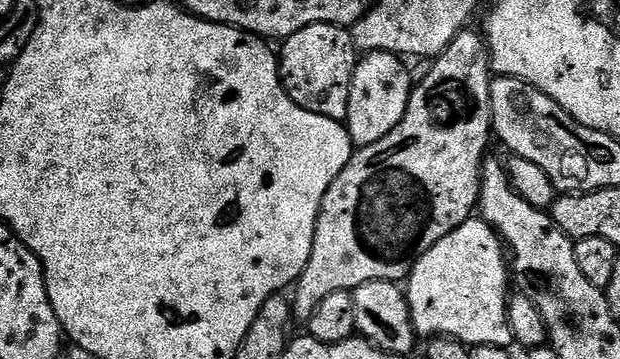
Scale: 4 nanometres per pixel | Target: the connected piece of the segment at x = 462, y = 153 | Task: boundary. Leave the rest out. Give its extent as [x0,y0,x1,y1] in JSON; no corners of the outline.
[290,27,494,323]

